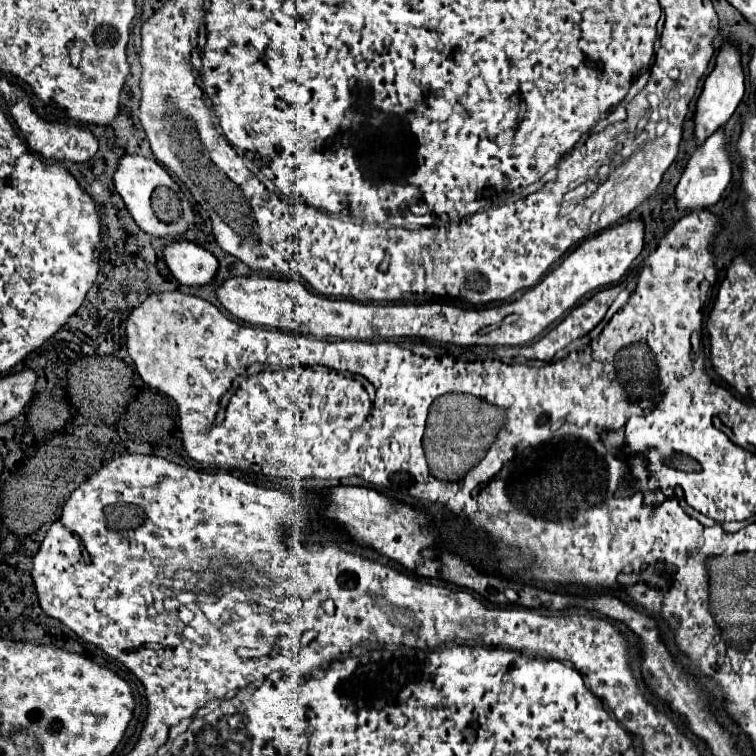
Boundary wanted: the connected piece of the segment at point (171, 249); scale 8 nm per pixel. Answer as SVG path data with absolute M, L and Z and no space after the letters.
M187 240L169 242L163 248L163 260L171 274L185 286L209 284L217 272L217 258L205 248Z

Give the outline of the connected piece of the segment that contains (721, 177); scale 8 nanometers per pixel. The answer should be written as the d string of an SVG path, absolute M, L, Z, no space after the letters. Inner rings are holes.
M719 128L715 134L711 134L703 144L699 144L693 152L693 156L689 158L685 172L675 188L675 198L677 198L677 206L681 210L705 210L709 206L713 206L723 190L727 188L729 180L731 180L731 168L733 168L733 160L727 152L727 138L725 138L725 130Z

